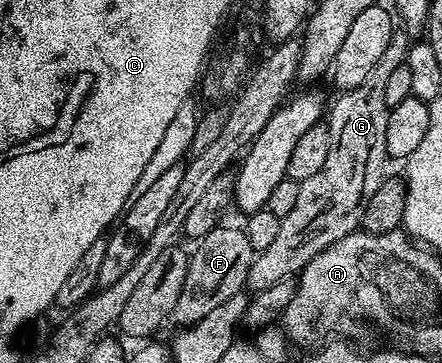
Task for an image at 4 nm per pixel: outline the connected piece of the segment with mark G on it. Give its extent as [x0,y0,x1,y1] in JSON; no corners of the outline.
[245,31,411,293]

